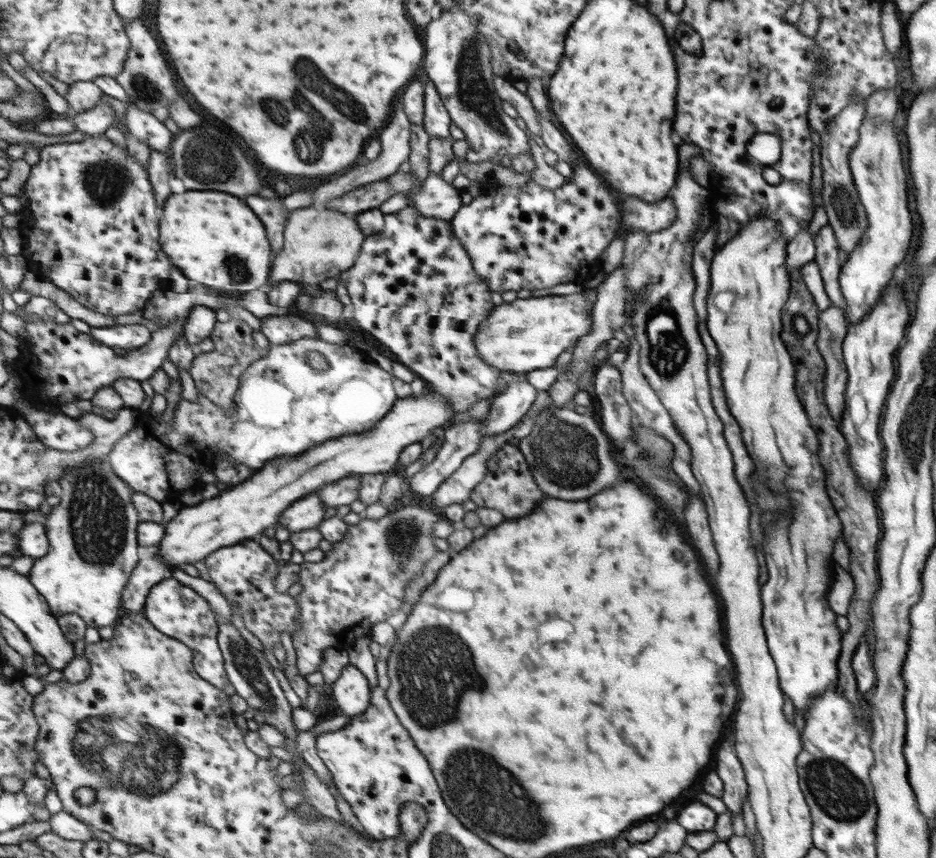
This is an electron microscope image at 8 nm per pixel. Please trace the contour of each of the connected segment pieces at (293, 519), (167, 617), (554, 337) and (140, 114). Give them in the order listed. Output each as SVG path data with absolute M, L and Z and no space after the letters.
M318 494L306 496L303 500L299 500L295 504L295 508L291 506L289 510L283 512L277 524L283 524L292 533L303 532L318 529L320 524L325 520L324 502Z
M171 576L151 589L144 613L159 629L159 632L182 641L191 648L195 654L195 669L204 680L223 689L231 698L237 693L227 674L225 658L223 658L222 648L219 646L220 624L215 620L215 611L201 594L197 594L193 588Z
M583 285L580 292L569 296L528 297L525 300L517 298L511 303L495 306L486 319L482 320L474 336L474 347L478 355L504 375L553 367L555 358L566 347L571 346L575 340L578 340L577 344L583 335L590 332L591 324L585 311L585 306L588 306L585 293L591 286Z
M130 104L121 125L128 127L141 142L146 142L152 150L159 150L161 153L171 154L173 147L173 133L165 126L162 120Z

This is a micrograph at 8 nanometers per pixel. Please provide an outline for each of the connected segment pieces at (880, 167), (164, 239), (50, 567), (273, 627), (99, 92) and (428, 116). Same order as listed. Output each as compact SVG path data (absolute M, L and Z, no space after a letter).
M878 118L862 119L857 142L847 154L847 165L867 218L861 240L847 255L838 274L841 295L848 308L845 322L849 326L860 321L878 302L885 292L885 284L891 280L895 264L903 262L907 256L911 244L911 218L907 210L907 174L903 170L903 158L891 122L881 122Z
M187 192L187 194L173 194L165 206L163 226L159 223L161 237L159 242L164 251L170 256L182 274L193 284L201 282L221 290L239 290L239 292L258 291L267 288L273 267L274 248L267 238L267 230L259 216L237 196L227 192Z
M93 461L83 468L67 468L61 478L61 504L53 508L45 526L49 536L49 552L35 561L30 581L51 605L57 618L77 613L89 627L101 628L114 625L121 616L121 592L126 590L131 575L139 564L138 528L141 523L139 511L133 504L134 490L113 470L108 461Z
M247 539L220 548L208 556L205 564L210 580L240 614L248 631L260 639L269 651L272 651L277 643L281 643L283 632L289 631L293 636L300 630L302 610L298 600L286 592L277 592L275 588L275 578L279 572L283 572L283 564L277 564L277 560L263 548L259 541Z
M77 81L69 86L65 95L68 102L67 118L75 118L79 113L87 112L97 106L104 98L104 90L95 81Z
M429 80L425 84L424 127L430 138L447 138L450 136L450 115L442 104L434 84Z

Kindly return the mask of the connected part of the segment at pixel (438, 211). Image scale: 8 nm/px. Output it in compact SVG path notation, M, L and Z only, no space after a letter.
M427 174L427 181L415 192L412 198L412 204L418 208L421 216L425 218L437 218L437 220L449 221L454 214L461 208L461 200L459 199L461 191L446 184L440 175Z

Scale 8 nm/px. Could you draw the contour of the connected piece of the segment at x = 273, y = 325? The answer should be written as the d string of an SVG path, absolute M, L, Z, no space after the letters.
M299 315L270 316L262 318L260 332L273 345L289 344L305 337L318 337L313 322Z

